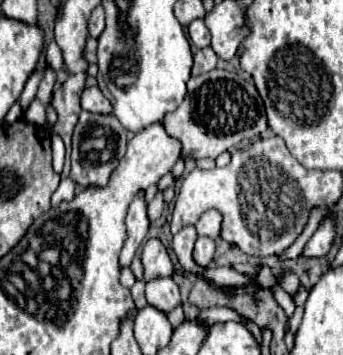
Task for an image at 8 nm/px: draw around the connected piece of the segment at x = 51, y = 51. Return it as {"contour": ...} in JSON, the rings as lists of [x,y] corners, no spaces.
{"contour":[[[52,40],[47,46],[45,51],[46,65],[49,67],[53,67],[55,71],[60,71],[63,67],[63,56],[62,51],[57,46],[55,40]]]}

